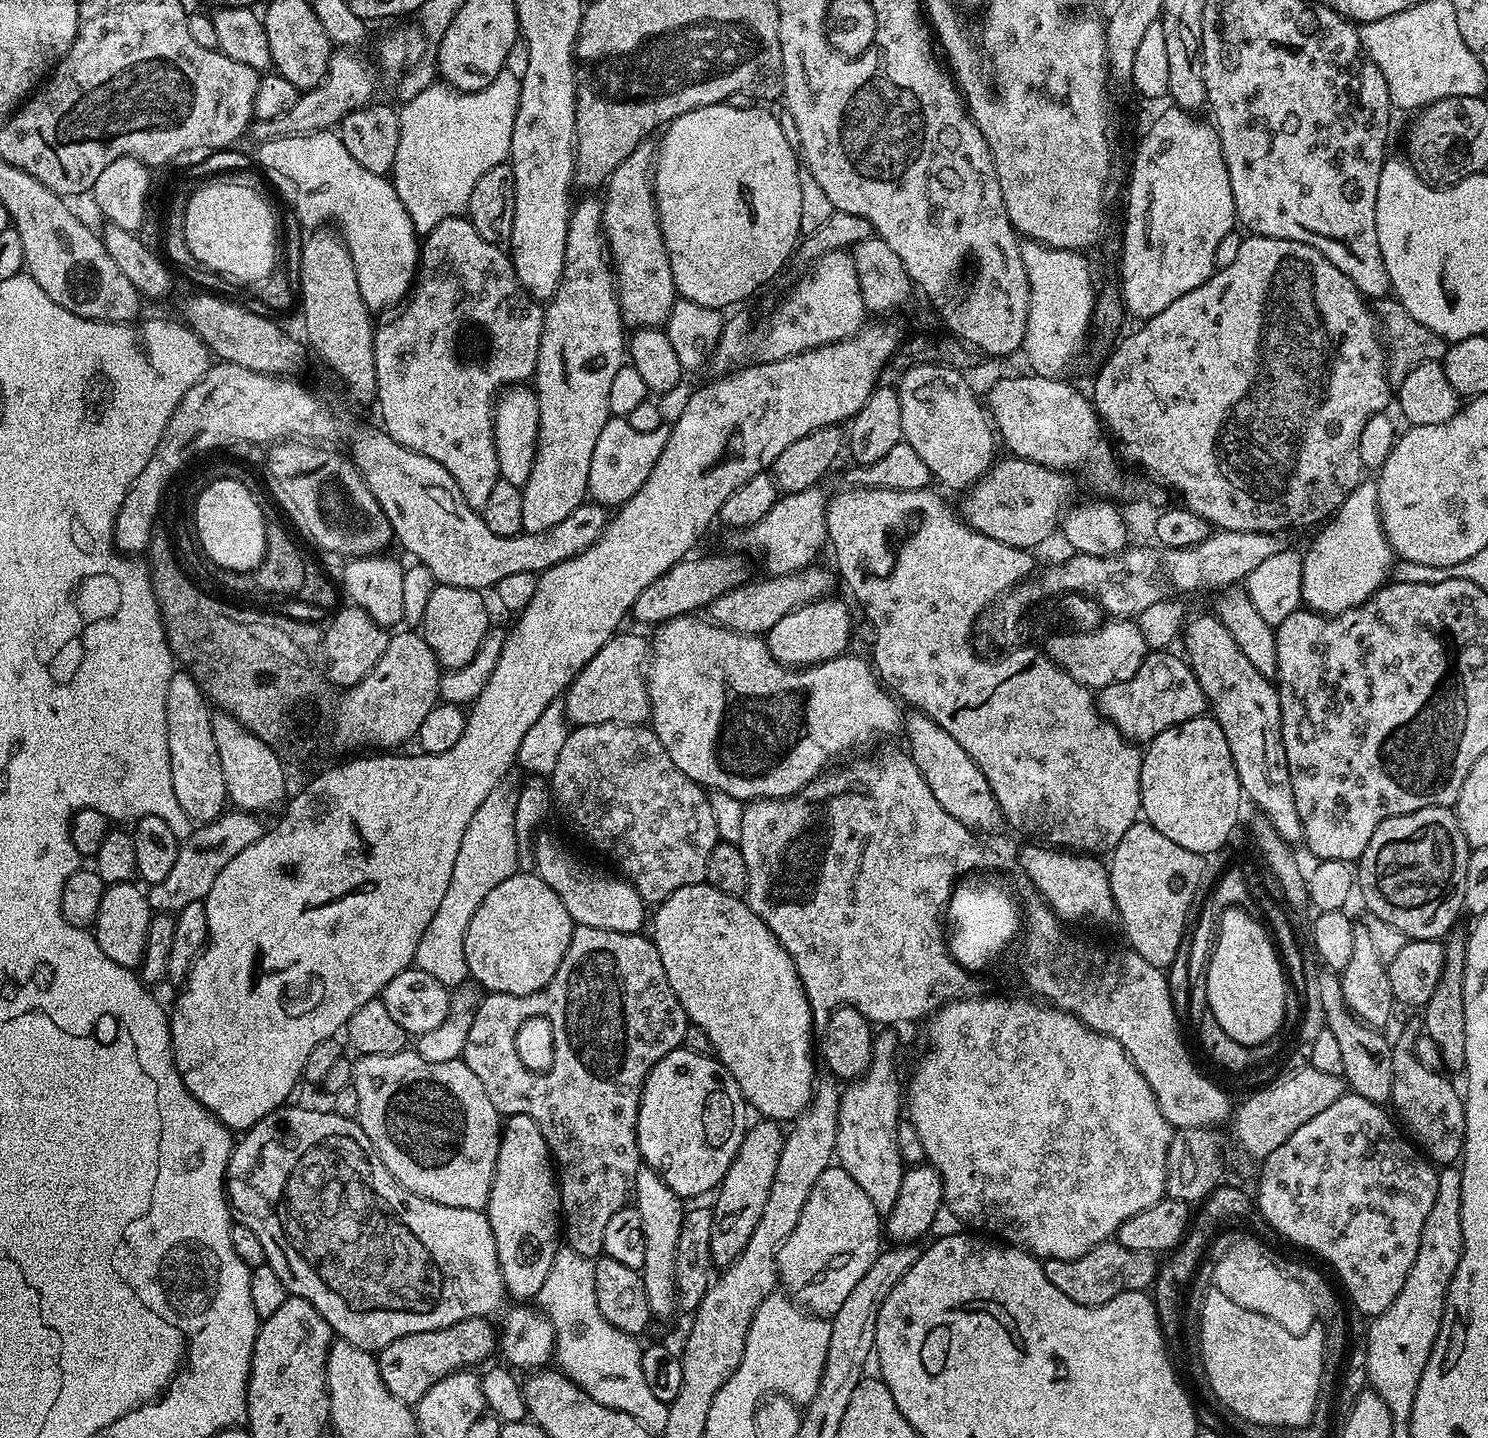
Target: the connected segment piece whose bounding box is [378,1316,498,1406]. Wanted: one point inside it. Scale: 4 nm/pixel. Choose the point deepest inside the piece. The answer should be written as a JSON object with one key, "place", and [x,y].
{"place":[410,1365]}

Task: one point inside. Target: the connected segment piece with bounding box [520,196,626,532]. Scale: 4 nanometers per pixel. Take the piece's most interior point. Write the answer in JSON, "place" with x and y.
{"place":[583,345]}

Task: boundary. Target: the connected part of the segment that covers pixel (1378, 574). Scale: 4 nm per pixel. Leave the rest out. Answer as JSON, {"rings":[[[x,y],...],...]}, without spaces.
{"rings":[[[1361,479],[1335,516],[1320,530],[1313,538],[1308,553],[1305,551],[1302,556],[1300,598],[1311,611],[1322,616],[1337,616],[1339,612],[1364,604],[1379,588],[1384,587],[1392,575],[1394,553],[1380,521],[1375,479]]]}

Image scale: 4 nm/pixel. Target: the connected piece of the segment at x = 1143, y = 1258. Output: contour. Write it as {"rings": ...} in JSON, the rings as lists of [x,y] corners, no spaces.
{"rings":[[[1105,1242],[1094,1246],[1086,1254],[1073,1260],[1045,1260],[1046,1278],[1058,1286],[1066,1298],[1082,1306],[1097,1308],[1123,1292],[1142,1292],[1151,1289],[1158,1271],[1158,1264],[1151,1255],[1123,1248],[1117,1242]]]}

